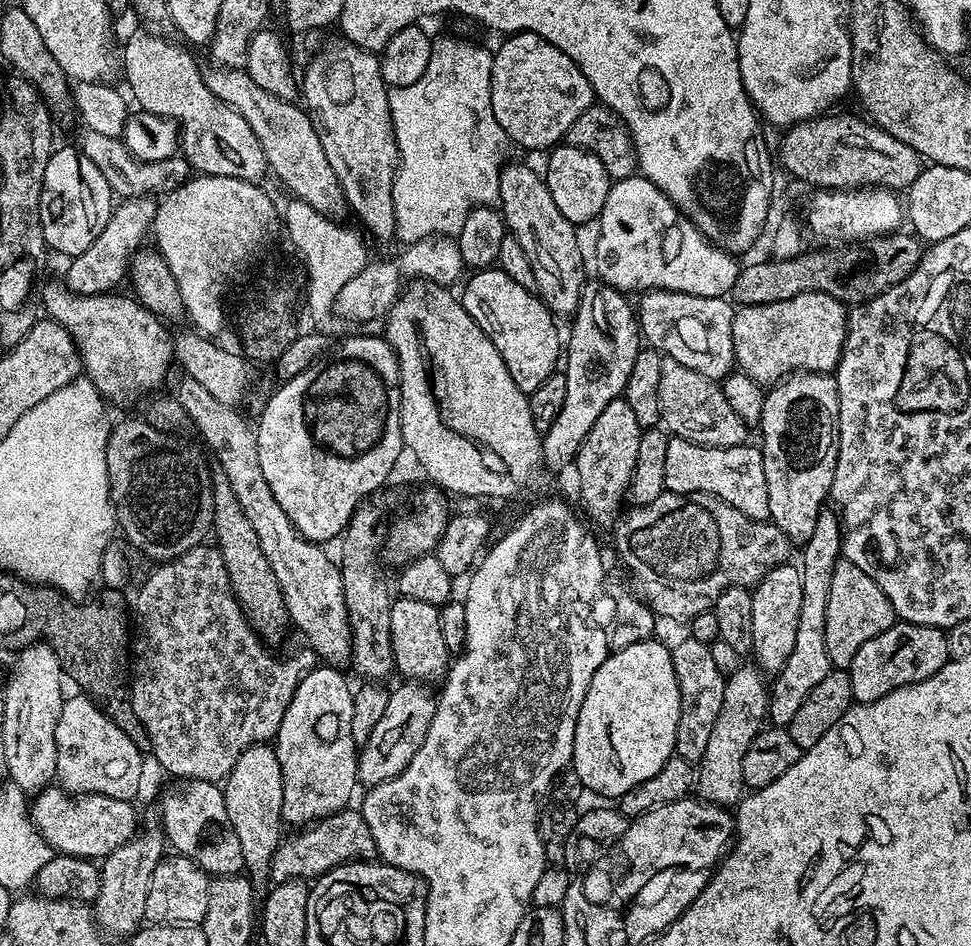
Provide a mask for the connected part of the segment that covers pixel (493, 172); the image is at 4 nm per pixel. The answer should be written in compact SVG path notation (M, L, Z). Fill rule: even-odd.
M435 36L431 37L430 63L426 65L426 74L418 78L418 82L410 82L410 86L393 88L389 91L388 101L390 102L390 114L392 115L392 125L396 135L396 145L400 151L400 163L396 169L394 186L392 187L392 197L394 198L394 218L396 219L397 241L401 240L401 245L407 246L419 240L431 240L433 238L455 238L460 235L462 226L466 223L466 214L470 214L472 208L483 208L492 206L500 198L500 172L506 167L509 159L508 148L510 141L508 135L498 126L498 118L494 118L492 109L492 58L493 53L487 52L480 44L475 44L472 40L463 40L460 36Z

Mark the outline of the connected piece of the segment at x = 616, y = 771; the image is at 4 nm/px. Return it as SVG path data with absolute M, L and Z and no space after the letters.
M653 638L615 649L602 662L602 666L594 670L594 678L590 678L590 690L586 690L586 698L582 698L578 722L574 726L574 750L570 765L589 793L597 792L600 796L613 798L624 796L634 790L634 786L646 782L646 778L654 778L654 774L658 774L658 770L662 770L662 766L666 766L675 753L680 691L678 678L674 674L672 648L658 641Z

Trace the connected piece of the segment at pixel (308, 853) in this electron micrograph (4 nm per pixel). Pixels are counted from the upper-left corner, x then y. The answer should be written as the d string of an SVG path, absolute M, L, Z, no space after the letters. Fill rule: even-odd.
M349 806L342 812L336 812L333 816L326 816L323 820L309 824L297 836L281 839L272 865L268 867L268 879L273 885L281 884L290 879L315 881L325 876L330 870L334 870L343 864L351 864L353 860L376 860L376 846L374 834L370 834L370 826L366 826L366 818L363 811L354 810Z

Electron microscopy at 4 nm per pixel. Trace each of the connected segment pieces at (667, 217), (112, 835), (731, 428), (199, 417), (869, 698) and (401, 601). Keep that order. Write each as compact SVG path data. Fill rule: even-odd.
M633 174L609 187L599 224L595 275L611 288L625 294L643 294L653 288L695 296L727 297L731 293L737 257L709 242L644 176Z
M49 786L35 793L36 800L30 804L32 827L39 832L53 853L62 856L80 856L93 862L108 856L136 835L136 812L127 799L105 796L103 792L73 794L59 786Z
M664 356L662 379L658 386L658 402L663 427L672 436L681 436L695 444L705 444L711 448L733 448L749 439L749 429L734 414L730 402L726 402L723 387L717 381L707 380L698 370L674 362L674 358Z
M181 375L181 380L174 395L181 405L188 412L192 420L193 429L200 432L207 446L216 450L219 469L230 479L230 486L234 489L234 494L238 497L238 504L242 506L242 512L250 521L250 526L254 527L254 532L261 543L262 552L266 555L266 560L270 562L270 568L278 580L279 588L283 592L283 600L286 602L288 619L293 627L298 626L299 630L308 638L307 643L317 657L330 666L345 665L352 652L352 631L349 626L349 614L346 610L345 590L342 586L341 572L339 565L321 549L323 548L317 541L306 539L290 522L282 506L278 505L278 500L270 491L270 486L266 483L266 478L262 475L262 466L259 465L257 436L253 425L248 424L245 418L235 407L222 404L216 400L212 394L199 384L194 378Z
M894 623L890 630L882 630L878 638L870 638L870 642L864 643L858 649L858 654L854 654L854 662L850 662L846 669L850 674L852 699L857 704L878 702L878 698L886 698L886 694L902 686L917 684L938 674L949 659L945 629Z
M400 596L393 599L390 610L390 638L394 650L395 671L401 672L408 682L443 681L450 667L450 654L442 639L440 610L430 602L418 602L414 598Z

